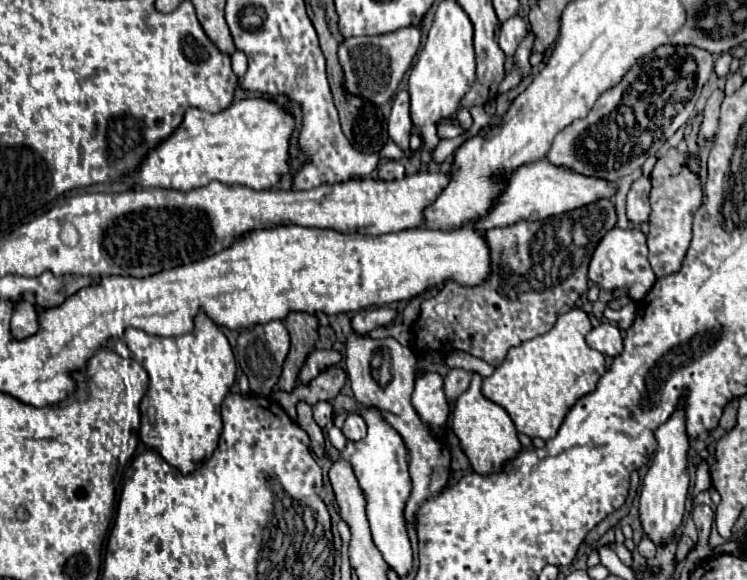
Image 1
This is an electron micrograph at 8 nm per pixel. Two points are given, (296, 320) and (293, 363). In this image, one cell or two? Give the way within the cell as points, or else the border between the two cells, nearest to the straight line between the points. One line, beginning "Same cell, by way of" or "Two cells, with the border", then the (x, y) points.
Same cell, by way of (299, 342)

